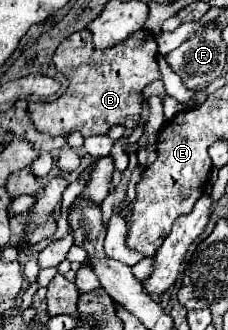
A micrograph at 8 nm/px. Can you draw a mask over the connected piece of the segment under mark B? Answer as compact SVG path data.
M89 30L75 32L55 50L53 62L57 70L71 80L71 86L53 102L29 104L29 116L39 132L49 136L69 136L71 132L81 132L83 138L89 138L95 134L109 134L111 126L117 124L127 130L139 126L141 106L145 102L143 88L161 80L155 36L149 30L141 30L129 40L107 50L97 50L91 36L93 34Z

